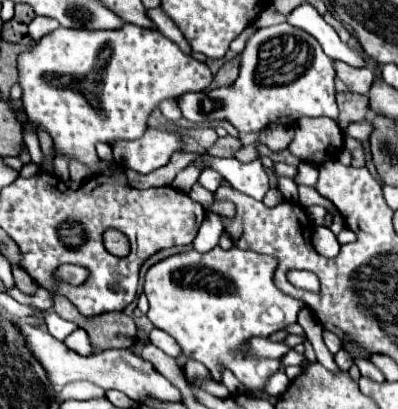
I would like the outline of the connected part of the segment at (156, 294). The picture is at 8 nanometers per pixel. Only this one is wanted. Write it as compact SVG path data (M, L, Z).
M214 247L208 253L198 253L194 249L184 251L148 269L146 281L144 281L144 295L150 301L150 311L146 315L154 327L166 331L180 343L184 351L184 357L176 359L180 367L184 367L186 357L190 357L190 359L204 363L212 379L218 383L222 383L222 371L230 369L246 389L250 391L264 389L264 381L278 371L281 364L277 360L248 356L245 352L248 341L252 337L268 337L274 331L284 329L290 323L296 323L298 311L306 307L302 301L282 293L274 285L272 277L274 277L276 267L278 267L278 261L272 255L262 255L262 253L240 249L240 247L230 247L230 249Z

